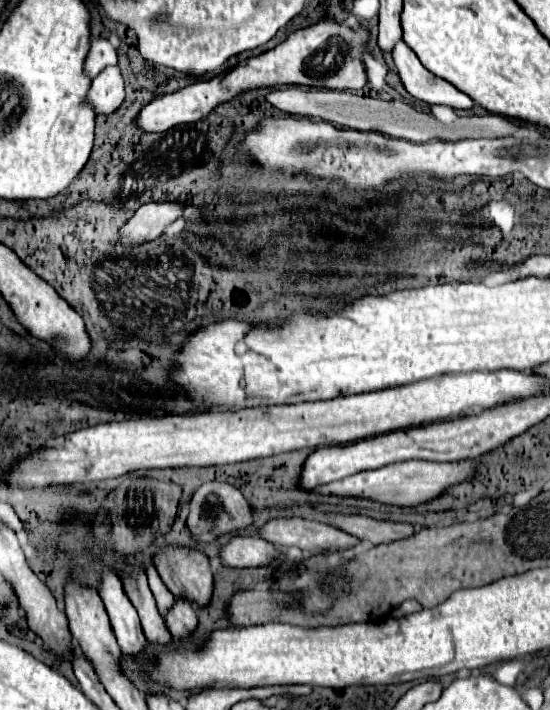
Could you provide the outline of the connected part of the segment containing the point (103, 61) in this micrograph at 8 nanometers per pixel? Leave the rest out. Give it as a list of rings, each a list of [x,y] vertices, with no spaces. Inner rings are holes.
[[[94,39],[84,63],[84,73],[94,79],[104,67],[116,65],[118,63],[118,53],[116,47],[108,39]]]

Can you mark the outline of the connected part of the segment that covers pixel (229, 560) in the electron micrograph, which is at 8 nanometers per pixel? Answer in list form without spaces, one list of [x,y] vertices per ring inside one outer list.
[[[236,535],[220,547],[220,561],[228,567],[260,567],[270,563],[274,557],[274,545],[260,537]]]

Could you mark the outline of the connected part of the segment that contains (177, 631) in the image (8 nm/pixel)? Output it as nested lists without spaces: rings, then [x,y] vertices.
[[[178,597],[166,613],[166,627],[172,633],[172,637],[176,639],[186,637],[190,631],[196,629],[196,623],[198,623],[198,617],[192,603],[184,597]]]

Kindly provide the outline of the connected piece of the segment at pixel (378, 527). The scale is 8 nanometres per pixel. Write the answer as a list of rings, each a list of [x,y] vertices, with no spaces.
[[[328,515],[326,517],[330,525],[346,531],[348,535],[370,541],[372,545],[384,543],[384,541],[396,541],[412,535],[412,525],[408,523],[394,523],[394,521],[380,521],[366,515]]]

